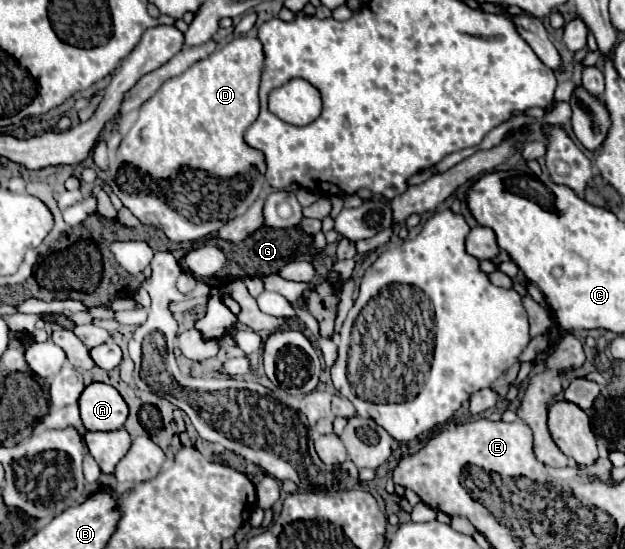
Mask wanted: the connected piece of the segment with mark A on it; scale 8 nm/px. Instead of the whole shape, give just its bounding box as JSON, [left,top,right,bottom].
[80,383,128,431]

